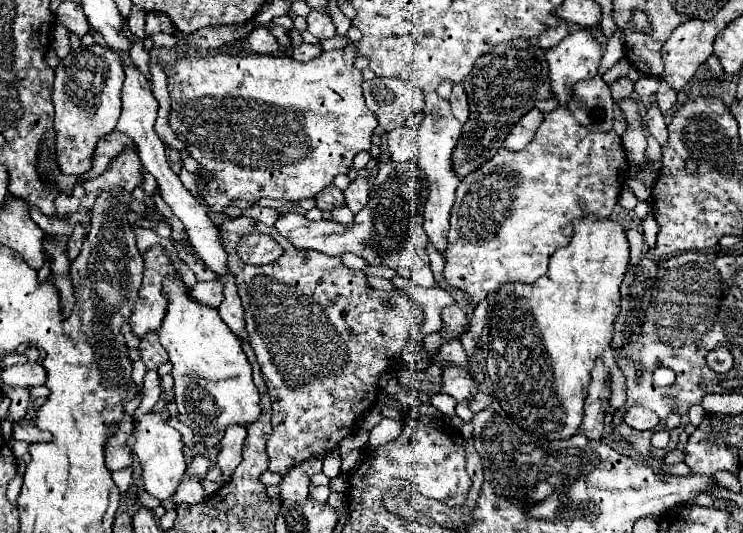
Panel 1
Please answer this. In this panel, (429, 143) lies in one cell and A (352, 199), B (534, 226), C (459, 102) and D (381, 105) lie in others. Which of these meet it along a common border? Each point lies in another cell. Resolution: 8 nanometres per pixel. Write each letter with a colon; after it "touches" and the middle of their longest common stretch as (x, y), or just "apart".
A: apart
B: touches (449, 216)
C: touches (453, 113)
D: touches (424, 102)

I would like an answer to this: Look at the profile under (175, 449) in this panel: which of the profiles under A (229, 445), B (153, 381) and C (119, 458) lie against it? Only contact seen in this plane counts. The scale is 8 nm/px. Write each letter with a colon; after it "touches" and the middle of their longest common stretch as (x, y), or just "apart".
A: apart
B: touches (143, 415)
C: touches (129, 438)

